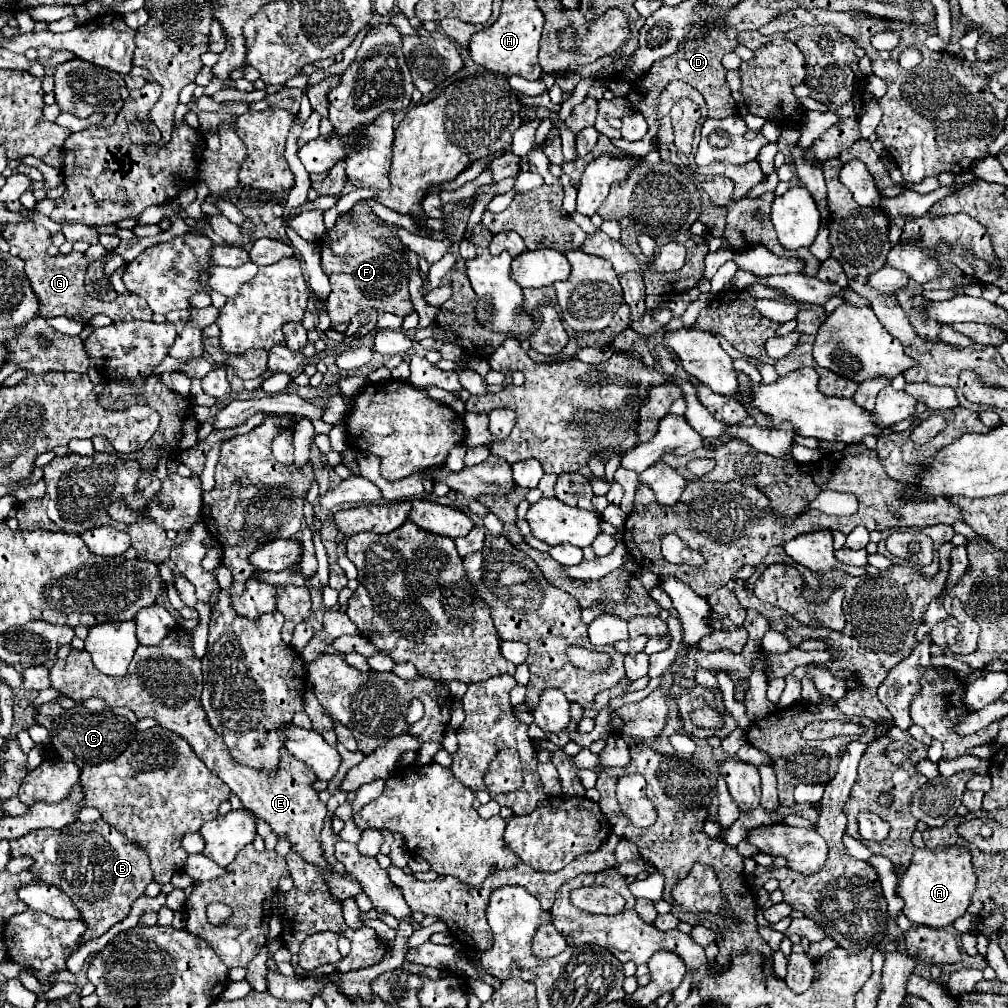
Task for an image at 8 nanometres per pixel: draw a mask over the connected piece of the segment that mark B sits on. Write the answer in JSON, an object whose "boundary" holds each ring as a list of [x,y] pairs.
{"boundary":[[[103,820],[93,824],[73,822],[59,830],[35,830],[27,836],[11,840],[9,844],[11,856],[29,856],[33,860],[29,870],[35,874],[35,878],[63,890],[85,920],[87,932],[83,932],[83,940],[71,948],[73,952],[125,920],[131,912],[131,904],[145,894],[147,884],[153,880],[147,854],[139,848],[139,844],[127,840],[121,832]]]}

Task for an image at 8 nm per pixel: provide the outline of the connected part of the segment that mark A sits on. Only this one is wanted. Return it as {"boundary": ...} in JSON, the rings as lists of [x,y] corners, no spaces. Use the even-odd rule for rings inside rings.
{"boundary":[[[949,846],[947,850],[923,848],[915,850],[909,870],[897,884],[897,894],[904,900],[903,914],[911,922],[929,928],[945,928],[965,914],[971,894],[975,892],[975,884],[971,852],[965,846]]]}

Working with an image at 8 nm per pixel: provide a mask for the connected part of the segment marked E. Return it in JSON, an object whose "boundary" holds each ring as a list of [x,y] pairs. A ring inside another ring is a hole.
{"boundary":[[[175,628],[159,646],[139,646],[137,652],[135,652],[135,658],[131,660],[131,666],[129,666],[129,674],[123,676],[123,678],[111,678],[111,676],[105,676],[101,674],[93,662],[91,662],[91,656],[87,652],[81,652],[81,650],[71,650],[71,654],[65,658],[65,660],[57,660],[55,666],[51,668],[51,686],[57,688],[63,696],[71,698],[71,700],[87,700],[87,698],[101,698],[105,700],[107,706],[115,708],[115,706],[121,706],[121,708],[129,708],[137,714],[137,718],[153,718],[159,726],[167,728],[167,730],[173,730],[173,732],[179,732],[181,738],[185,738],[191,748],[195,750],[195,754],[205,762],[205,766],[215,774],[219,776],[229,788],[231,792],[235,792],[243,806],[251,812],[255,812],[259,818],[263,818],[277,836],[285,836],[289,842],[291,842],[291,850],[297,852],[305,862],[313,864],[319,872],[323,872],[323,878],[331,890],[331,896],[335,896],[337,900],[345,900],[345,898],[355,898],[359,892],[361,892],[361,886],[359,882],[353,878],[353,876],[341,876],[333,870],[333,866],[325,860],[323,856],[323,848],[321,848],[321,828],[323,828],[323,820],[325,820],[325,804],[319,800],[317,796],[317,790],[313,788],[313,782],[317,780],[315,772],[311,772],[311,768],[307,768],[307,764],[303,764],[303,760],[291,756],[291,752],[287,752],[287,748],[281,748],[281,756],[279,756],[279,766],[277,766],[277,772],[275,772],[275,778],[273,776],[267,776],[265,772],[259,772],[255,768],[247,768],[239,762],[233,760],[233,756],[227,752],[227,746],[223,744],[223,738],[209,726],[209,720],[201,708],[201,690],[203,690],[203,674],[201,674],[201,660],[195,656],[193,652],[193,642],[191,642],[191,634],[185,632],[183,628]]]}

